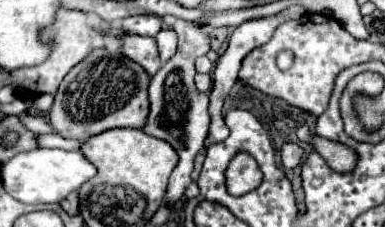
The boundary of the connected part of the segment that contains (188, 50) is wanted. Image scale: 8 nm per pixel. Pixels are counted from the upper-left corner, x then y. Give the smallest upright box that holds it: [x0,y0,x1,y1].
[144,16,210,202]

